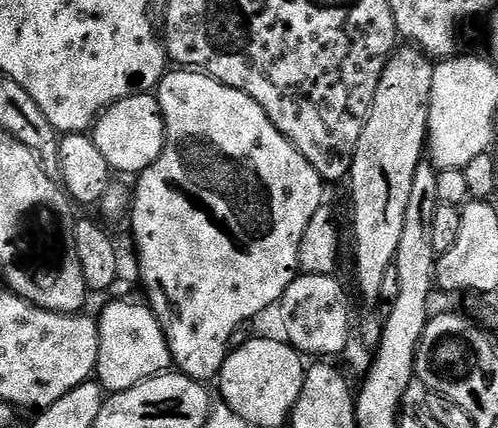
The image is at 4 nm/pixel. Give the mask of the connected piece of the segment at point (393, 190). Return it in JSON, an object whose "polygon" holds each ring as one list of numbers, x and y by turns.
{"polygon":[[405,45,394,52,383,79,379,79,379,91,375,91,375,103,363,135,359,135,359,147,347,178,347,186,353,192,353,265,357,268,357,289,369,305,380,302,383,275,393,268,399,238,403,235,403,218,407,216,407,199,411,199,411,183,415,183,415,167,419,167,427,149,433,67,431,58,416,46]]}

